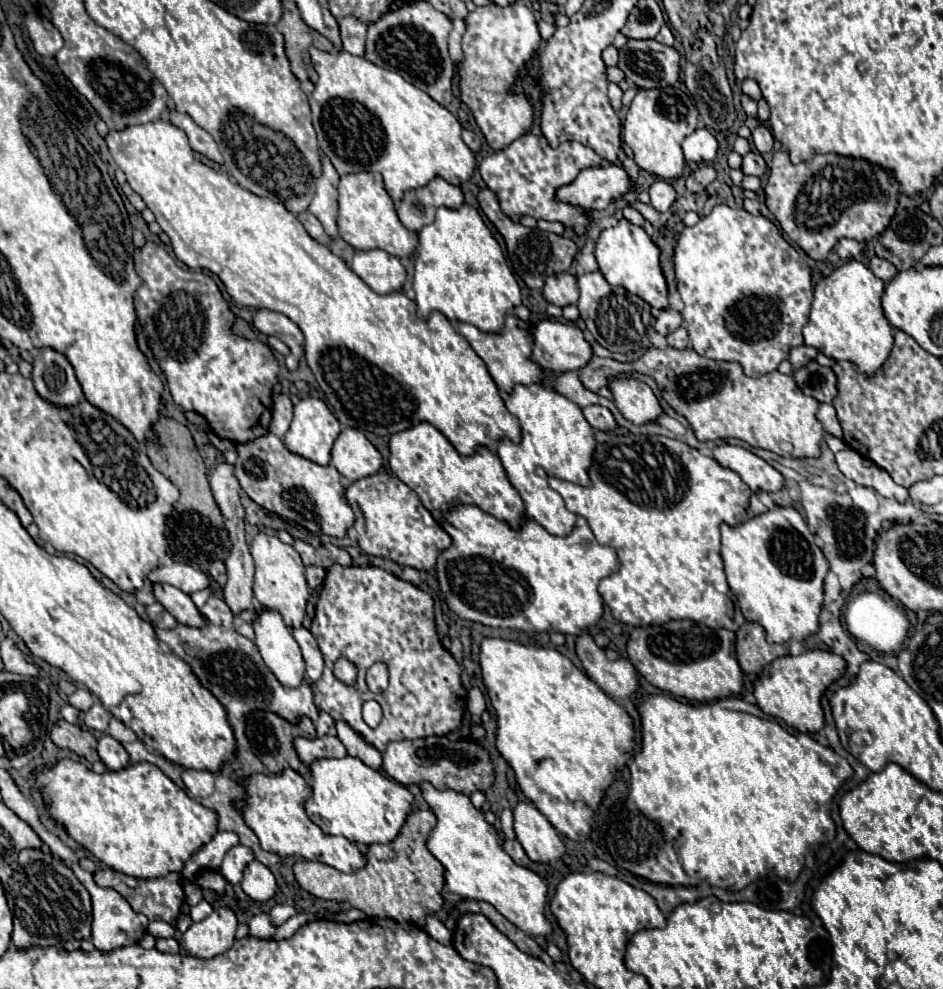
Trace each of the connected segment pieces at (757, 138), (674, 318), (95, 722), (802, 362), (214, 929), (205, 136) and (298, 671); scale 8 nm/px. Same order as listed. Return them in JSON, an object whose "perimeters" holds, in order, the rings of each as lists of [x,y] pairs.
{"perimeters":[[[[757,126],[757,128],[753,130],[753,144],[755,144],[755,148],[757,148],[761,154],[771,152],[771,150],[773,150],[773,136],[771,136],[769,128]]],[[[663,308],[661,314],[659,314],[659,318],[657,318],[655,330],[665,336],[665,334],[673,332],[675,328],[679,328],[681,322],[683,322],[683,320],[681,320],[681,314],[679,314],[677,310],[673,310],[673,308]]],[[[93,704],[89,708],[89,712],[83,714],[83,722],[87,728],[91,730],[97,730],[97,732],[107,732],[109,728],[109,718],[111,714],[101,706],[101,704]]],[[[799,346],[799,348],[793,348],[791,354],[789,354],[789,362],[793,366],[793,370],[801,370],[805,368],[809,362],[813,362],[817,358],[817,350],[815,348],[809,348],[809,346]]],[[[215,908],[205,920],[195,922],[181,938],[183,948],[197,958],[225,954],[235,942],[237,916],[231,908]]],[[[169,106],[167,112],[169,112],[169,120],[171,120],[177,128],[181,128],[181,130],[187,134],[189,144],[191,144],[191,148],[193,148],[195,152],[201,152],[201,154],[205,154],[207,158],[211,158],[211,160],[223,164],[221,152],[219,152],[219,148],[217,148],[217,144],[215,144],[215,140],[211,138],[209,132],[205,132],[201,126],[197,126],[197,124],[191,120],[191,116],[187,116],[187,114],[183,114],[183,112],[177,112],[175,106]]],[[[261,608],[253,620],[255,644],[263,662],[283,686],[297,686],[305,676],[301,650],[293,640],[283,618],[275,610]]]]}

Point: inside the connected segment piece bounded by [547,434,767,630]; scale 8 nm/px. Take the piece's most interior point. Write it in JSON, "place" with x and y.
{"place":[657,502]}

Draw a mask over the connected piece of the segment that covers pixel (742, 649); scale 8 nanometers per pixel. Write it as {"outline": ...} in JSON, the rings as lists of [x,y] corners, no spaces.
{"outline":[[[757,622],[741,624],[741,628],[735,634],[737,634],[735,638],[737,662],[745,674],[757,674],[777,656],[787,654],[783,644],[769,644],[765,640],[765,630]]]}

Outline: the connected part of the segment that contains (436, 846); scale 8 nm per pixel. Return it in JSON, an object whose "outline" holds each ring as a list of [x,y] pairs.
{"outline":[[[421,782],[419,788],[425,802],[437,816],[437,824],[427,838],[427,848],[445,868],[443,894],[459,894],[461,898],[489,902],[511,924],[529,936],[549,934],[551,924],[543,914],[547,902],[545,882],[529,868],[511,860],[511,856],[497,844],[497,830],[483,820],[483,812],[471,804],[469,796],[449,788],[437,790],[429,782]]]}

